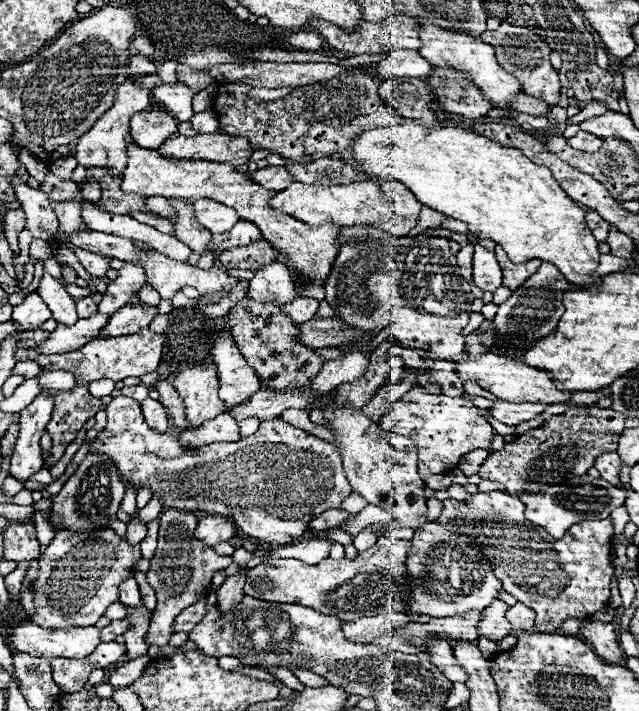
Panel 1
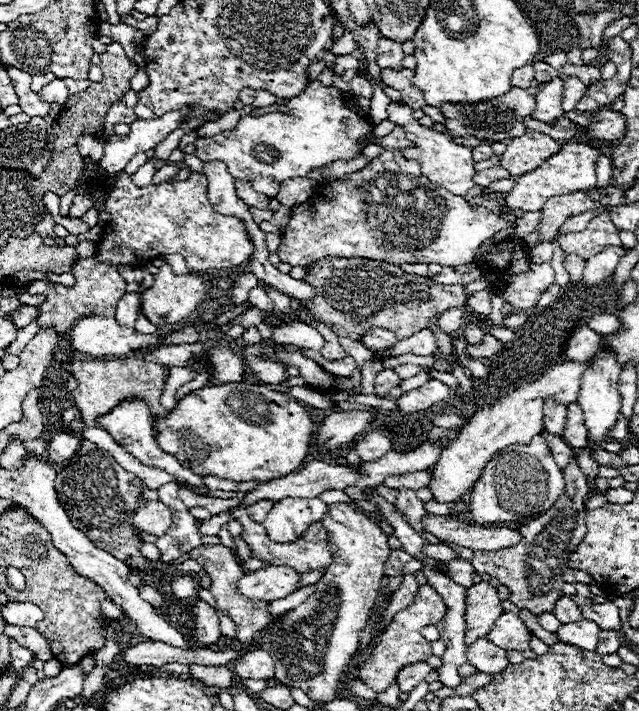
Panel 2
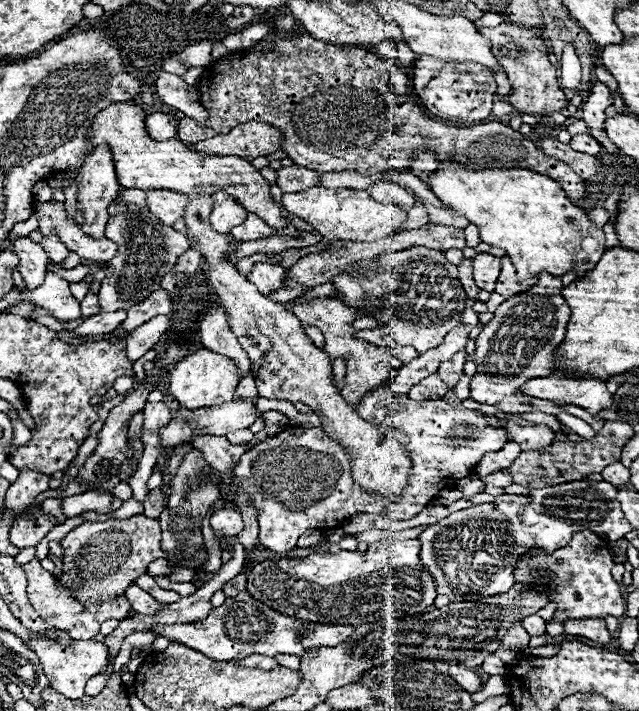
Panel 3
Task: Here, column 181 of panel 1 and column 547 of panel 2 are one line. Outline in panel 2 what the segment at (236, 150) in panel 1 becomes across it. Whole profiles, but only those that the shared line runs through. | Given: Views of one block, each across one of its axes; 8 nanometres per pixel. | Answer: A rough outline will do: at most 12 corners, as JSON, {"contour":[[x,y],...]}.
{"contour":[[528,130],[506,144],[500,166],[512,176],[538,168],[560,150],[542,132]]}

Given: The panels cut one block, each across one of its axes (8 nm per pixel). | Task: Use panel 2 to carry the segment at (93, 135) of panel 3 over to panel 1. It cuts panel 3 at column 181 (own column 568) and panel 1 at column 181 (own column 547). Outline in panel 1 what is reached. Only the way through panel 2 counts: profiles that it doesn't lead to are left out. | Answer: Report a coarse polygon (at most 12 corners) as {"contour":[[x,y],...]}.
{"contour":[[128,138],[122,192],[208,198],[256,224],[296,286],[326,282],[340,226],[310,226],[232,164]]}

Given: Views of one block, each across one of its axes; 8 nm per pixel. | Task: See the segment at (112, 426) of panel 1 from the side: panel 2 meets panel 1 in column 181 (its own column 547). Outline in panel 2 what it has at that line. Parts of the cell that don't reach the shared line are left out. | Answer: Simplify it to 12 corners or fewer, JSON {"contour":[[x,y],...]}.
{"contour":[[542,434],[494,454],[470,490],[474,522],[548,510],[564,474]]}

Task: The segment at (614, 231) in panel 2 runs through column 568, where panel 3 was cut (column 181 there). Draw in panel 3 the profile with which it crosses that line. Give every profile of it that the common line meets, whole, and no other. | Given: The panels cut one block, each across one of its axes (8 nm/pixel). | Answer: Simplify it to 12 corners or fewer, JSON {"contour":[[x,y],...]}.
{"contour":[[132,204],[110,214],[118,252],[98,294],[126,310],[160,288],[188,250],[182,232]]}

